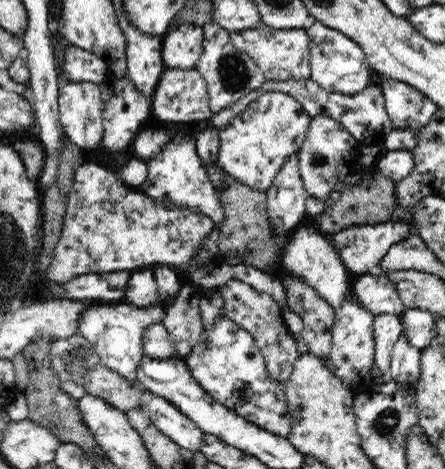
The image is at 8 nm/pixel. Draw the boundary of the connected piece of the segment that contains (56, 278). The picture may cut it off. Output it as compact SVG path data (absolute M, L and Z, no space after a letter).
M85 162L76 170L75 176L73 177L73 185L68 194L66 214L61 220L61 231L56 246L53 248L49 264L50 266L48 266L47 280L50 282L56 282L57 284L66 284L66 282L70 282L70 280L73 280L76 276L84 276L84 274L102 274L119 271L134 272L135 270L151 268L156 264L166 264L171 268L186 266L188 260L190 260L192 256L196 256L196 250L200 248L202 240L204 240L206 236L210 236L212 230L214 230L214 219L209 218L208 216L203 216L203 214L197 214L196 212L189 212L189 210L181 210L180 207L173 206L172 204L157 202L150 196L142 194L138 189L133 189L131 186L124 183L119 176L114 172L111 172L109 168L99 164Z

